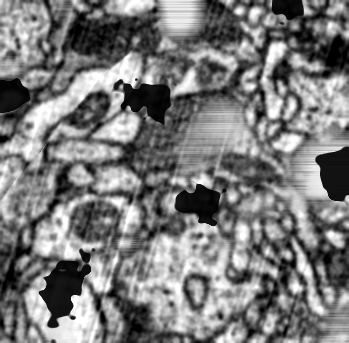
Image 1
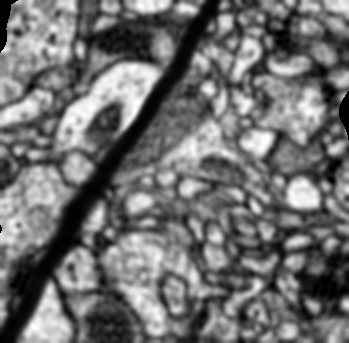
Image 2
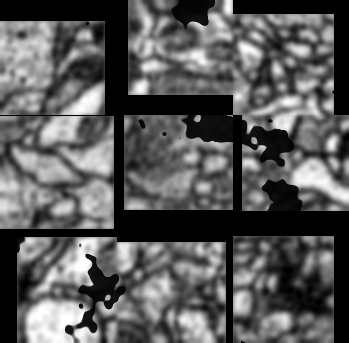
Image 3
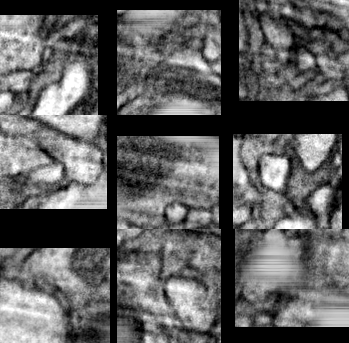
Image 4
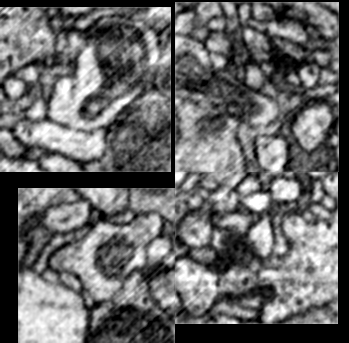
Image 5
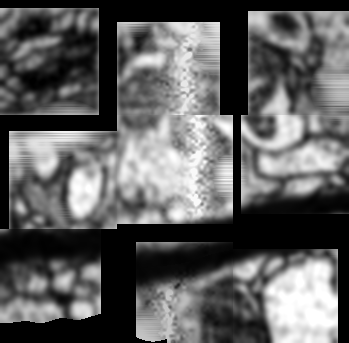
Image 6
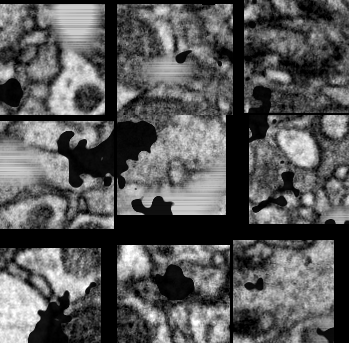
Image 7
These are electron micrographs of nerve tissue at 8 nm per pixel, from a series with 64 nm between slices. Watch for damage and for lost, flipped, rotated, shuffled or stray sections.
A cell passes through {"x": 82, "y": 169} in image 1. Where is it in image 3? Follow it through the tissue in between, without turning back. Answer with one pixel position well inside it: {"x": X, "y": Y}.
{"x": 64, "y": 209}

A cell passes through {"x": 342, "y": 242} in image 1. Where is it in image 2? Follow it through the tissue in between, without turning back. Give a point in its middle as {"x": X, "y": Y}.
{"x": 298, "y": 242}

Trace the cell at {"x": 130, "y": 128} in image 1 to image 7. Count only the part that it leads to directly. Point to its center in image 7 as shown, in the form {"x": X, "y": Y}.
{"x": 42, "y": 127}

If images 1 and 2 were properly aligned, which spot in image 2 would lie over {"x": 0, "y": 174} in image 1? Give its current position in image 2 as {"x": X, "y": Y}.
{"x": 37, "y": 177}

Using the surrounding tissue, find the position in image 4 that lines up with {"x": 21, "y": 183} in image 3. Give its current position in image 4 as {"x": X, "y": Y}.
{"x": 8, "y": 147}

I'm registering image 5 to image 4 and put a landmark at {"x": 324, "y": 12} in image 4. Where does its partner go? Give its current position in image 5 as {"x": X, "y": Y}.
{"x": 308, "y": 27}

